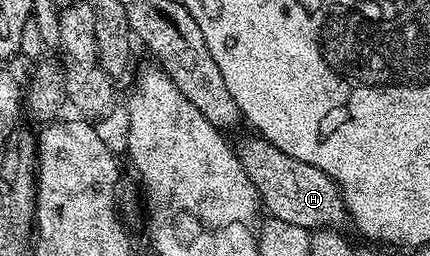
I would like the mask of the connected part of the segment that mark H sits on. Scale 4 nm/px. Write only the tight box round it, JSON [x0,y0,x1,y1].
[238,134,349,230]

